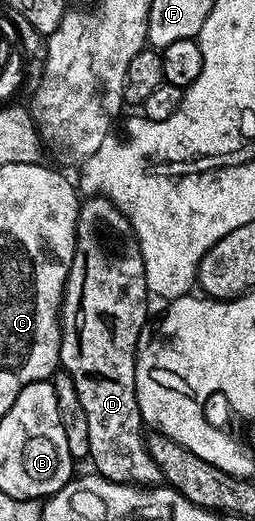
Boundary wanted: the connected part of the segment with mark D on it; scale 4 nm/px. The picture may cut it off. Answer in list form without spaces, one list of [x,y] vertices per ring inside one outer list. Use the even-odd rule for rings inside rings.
[[[96,194],[86,198],[77,218],[77,244],[75,257],[65,282],[65,296],[61,302],[61,362],[64,374],[71,377],[79,402],[87,412],[87,437],[91,440],[89,459],[92,470],[116,483],[131,483],[148,487],[162,482],[163,476],[155,457],[151,457],[147,442],[147,428],[141,422],[139,401],[135,393],[135,365],[137,340],[146,330],[145,318],[149,315],[151,296],[145,284],[143,253],[139,241],[119,208]]]

